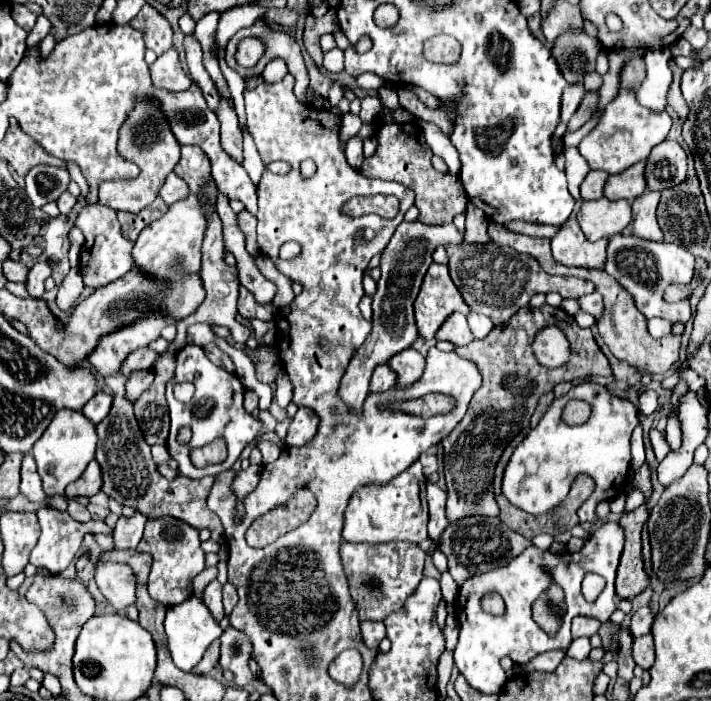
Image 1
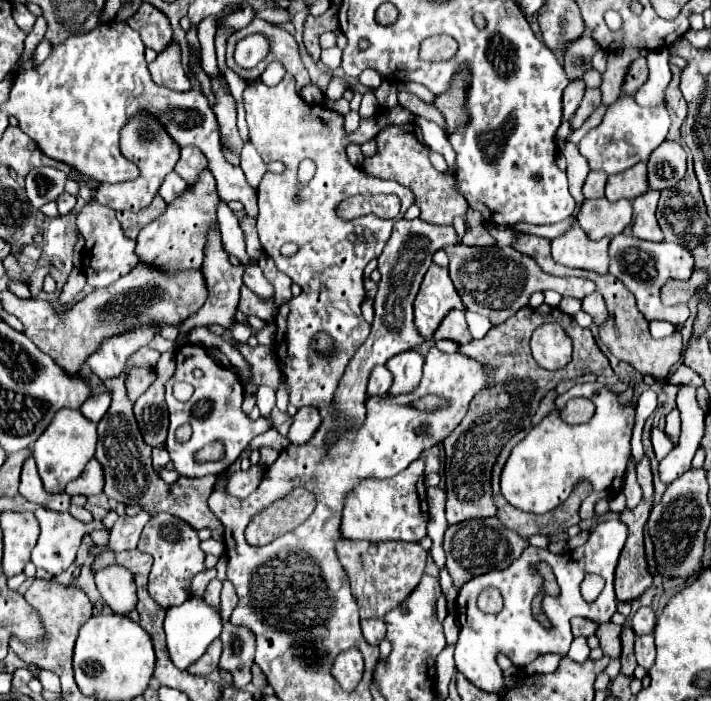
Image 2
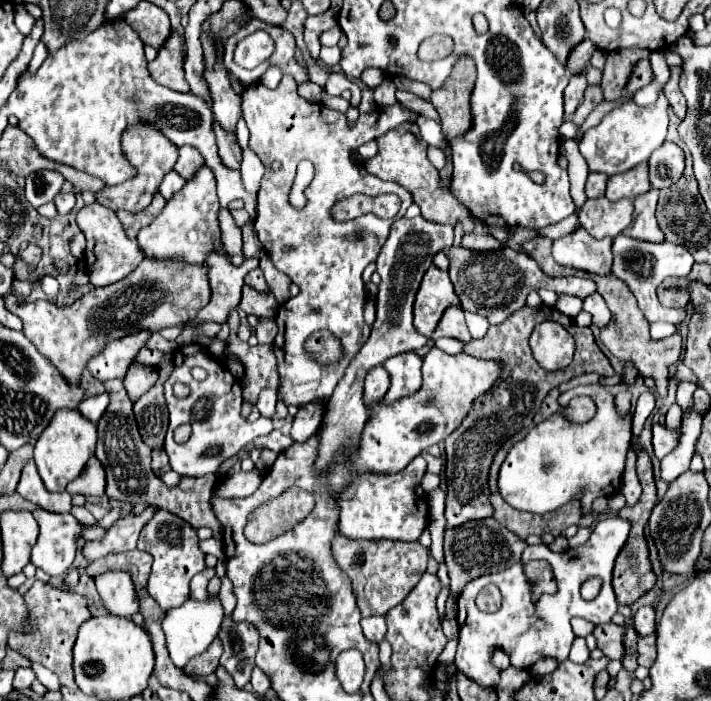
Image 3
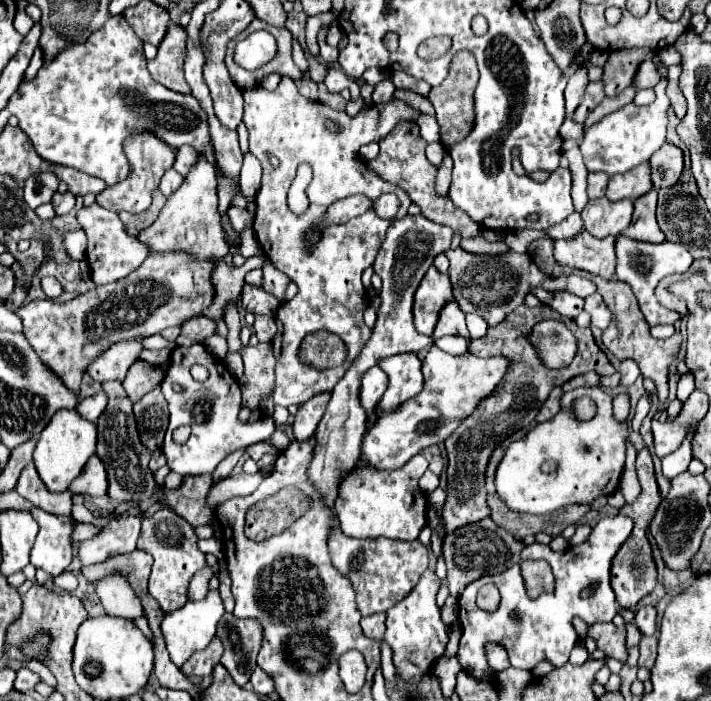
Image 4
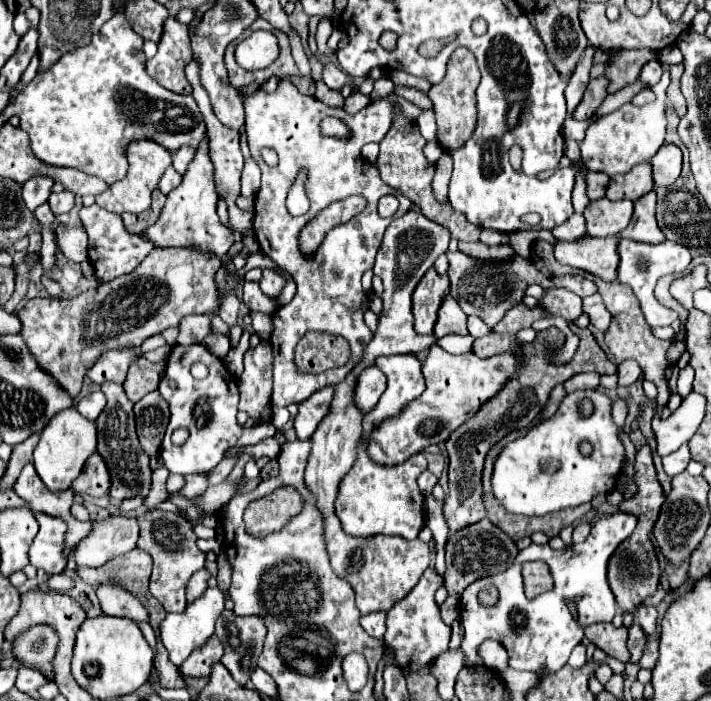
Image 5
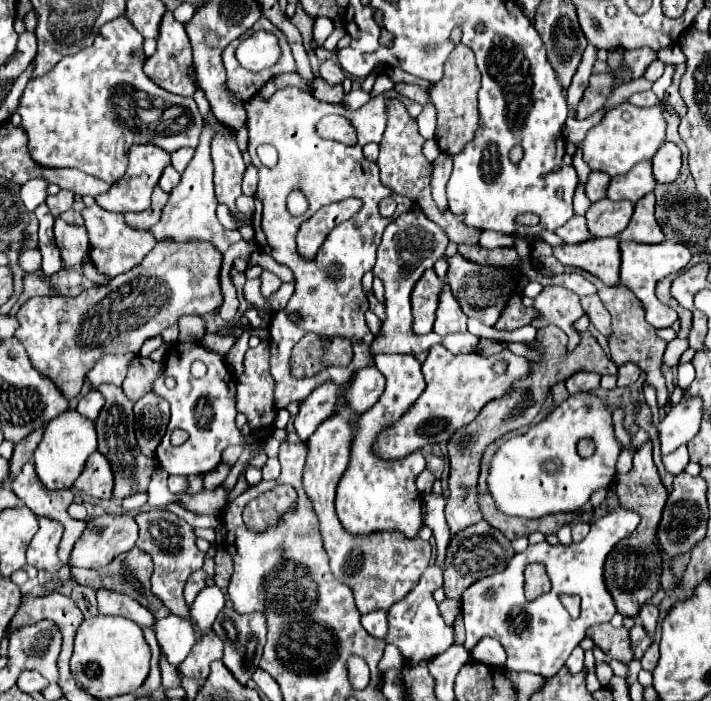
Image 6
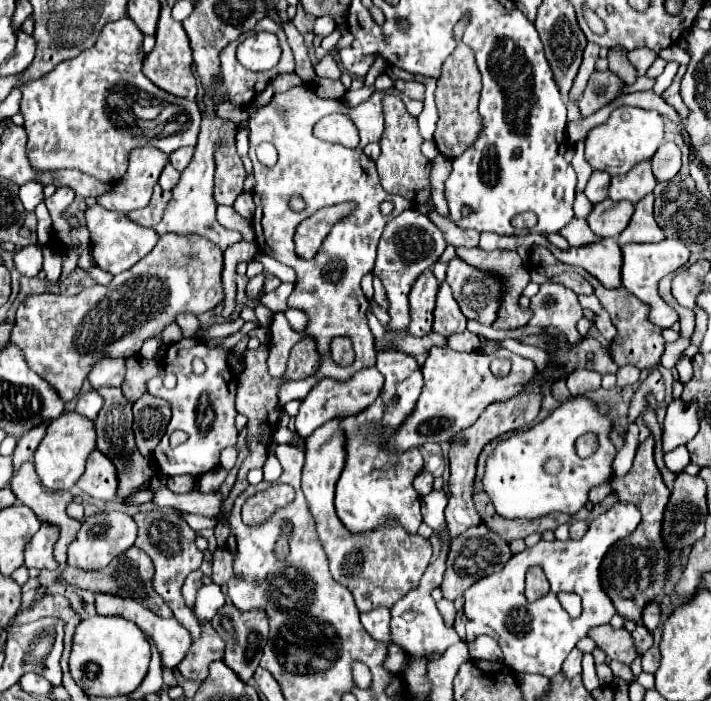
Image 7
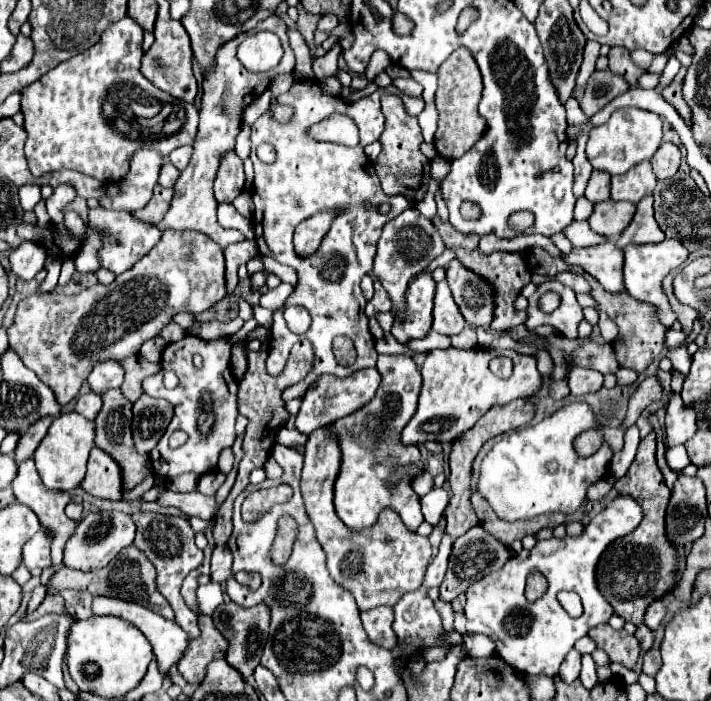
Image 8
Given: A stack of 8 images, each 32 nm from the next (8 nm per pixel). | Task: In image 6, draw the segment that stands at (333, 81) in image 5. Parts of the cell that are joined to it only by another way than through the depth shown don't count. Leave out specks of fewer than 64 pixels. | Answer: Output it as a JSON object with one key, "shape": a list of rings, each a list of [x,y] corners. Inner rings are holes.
{"shape":[[[327,60],[322,62],[319,68],[319,75],[330,85],[342,84],[345,74],[338,63]]]}

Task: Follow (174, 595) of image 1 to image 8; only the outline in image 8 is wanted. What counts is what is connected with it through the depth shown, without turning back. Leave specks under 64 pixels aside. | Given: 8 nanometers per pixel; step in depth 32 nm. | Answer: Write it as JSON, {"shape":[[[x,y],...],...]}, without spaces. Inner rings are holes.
{"shape":[[[136,512],[132,514],[132,520],[136,524],[136,538],[134,538],[134,546],[138,550],[142,550],[148,560],[156,566],[158,572],[158,590],[160,594],[170,602],[174,614],[176,614],[176,624],[180,624],[180,628],[190,636],[190,638],[198,638],[200,630],[198,630],[198,622],[196,622],[196,614],[186,606],[184,598],[180,596],[180,586],[182,580],[200,566],[202,562],[202,550],[194,544],[194,530],[188,522],[188,518],[180,516],[164,516],[164,514],[156,514],[156,512]]]}

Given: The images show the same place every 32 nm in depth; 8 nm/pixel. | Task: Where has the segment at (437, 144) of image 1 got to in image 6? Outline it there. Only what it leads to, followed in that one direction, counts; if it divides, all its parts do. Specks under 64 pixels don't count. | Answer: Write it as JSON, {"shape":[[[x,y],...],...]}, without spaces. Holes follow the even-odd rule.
{"shape":[[[434,84],[428,86],[428,104],[424,106],[422,114],[416,118],[416,120],[418,120],[418,126],[420,126],[420,134],[422,134],[426,140],[434,138],[434,130],[436,130],[436,108],[434,108],[432,98],[430,98],[432,88],[434,88]]]}

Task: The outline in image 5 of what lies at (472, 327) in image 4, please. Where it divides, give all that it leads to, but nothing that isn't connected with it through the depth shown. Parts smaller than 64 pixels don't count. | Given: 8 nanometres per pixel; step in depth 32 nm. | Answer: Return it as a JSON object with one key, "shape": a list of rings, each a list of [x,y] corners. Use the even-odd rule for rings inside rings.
{"shape":[[[477,316],[467,317],[467,329],[468,333],[472,334],[476,339],[492,334],[492,329],[489,328],[480,318]]]}

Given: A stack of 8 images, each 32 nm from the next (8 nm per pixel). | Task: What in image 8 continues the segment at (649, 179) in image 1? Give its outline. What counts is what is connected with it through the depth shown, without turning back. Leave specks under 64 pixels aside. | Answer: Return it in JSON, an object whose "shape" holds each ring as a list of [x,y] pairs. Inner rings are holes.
{"shape":[[[664,142],[658,152],[652,156],[652,168],[654,168],[654,174],[658,180],[664,180],[664,178],[670,178],[678,172],[680,168],[680,150],[676,144],[672,142]]]}

